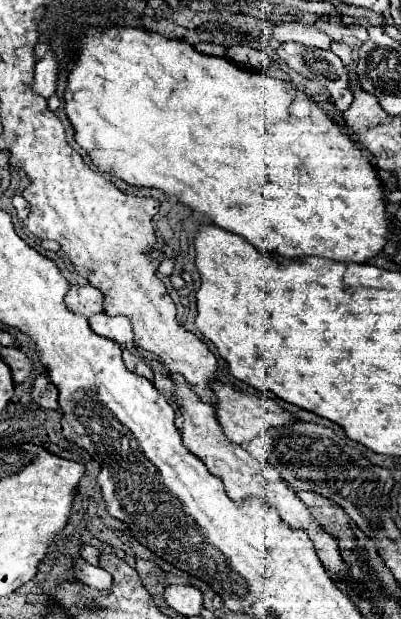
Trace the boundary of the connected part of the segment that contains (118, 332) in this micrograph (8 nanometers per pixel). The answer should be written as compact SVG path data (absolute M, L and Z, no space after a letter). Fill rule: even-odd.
M97 313L93 317L89 317L89 327L103 337L115 339L117 343L133 349L135 353L135 343L133 343L133 329L131 329L131 321L123 315L107 315L107 313Z

